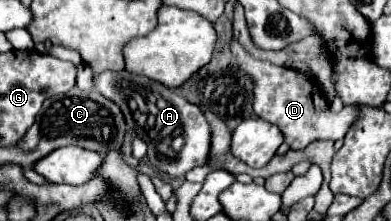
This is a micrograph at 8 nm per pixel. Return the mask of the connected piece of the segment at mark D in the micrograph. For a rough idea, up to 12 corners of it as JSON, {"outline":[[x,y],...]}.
{"outline":[[233,38],[253,76],[253,110],[281,128],[291,150],[339,140],[357,106],[333,114],[315,80],[255,60]]}

